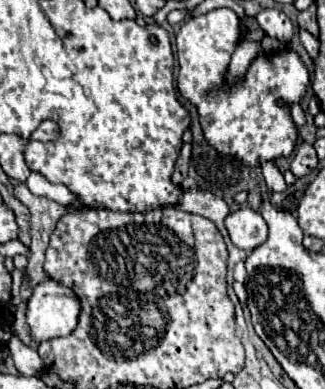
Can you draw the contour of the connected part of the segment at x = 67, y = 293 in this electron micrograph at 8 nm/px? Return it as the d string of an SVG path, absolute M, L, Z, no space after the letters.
M47 278L37 288L33 288L25 320L29 326L29 336L35 344L41 344L51 338L67 336L77 326L81 304L75 298L71 288L59 286L55 280Z

